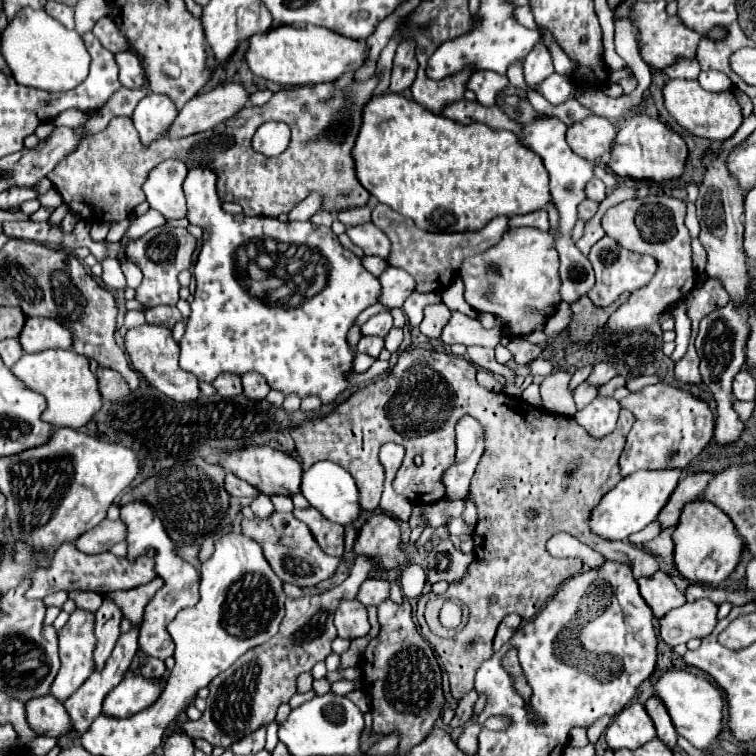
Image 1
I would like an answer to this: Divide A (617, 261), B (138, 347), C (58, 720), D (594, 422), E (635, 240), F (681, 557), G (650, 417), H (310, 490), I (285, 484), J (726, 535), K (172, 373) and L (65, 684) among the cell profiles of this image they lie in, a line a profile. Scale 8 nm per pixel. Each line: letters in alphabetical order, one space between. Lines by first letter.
A
B K
C
D
E
F J
G
H
I
L

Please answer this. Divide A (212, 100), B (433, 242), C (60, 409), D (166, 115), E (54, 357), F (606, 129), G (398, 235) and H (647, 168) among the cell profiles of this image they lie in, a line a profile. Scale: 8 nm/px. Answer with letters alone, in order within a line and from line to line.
A
B G
C E
D
F
H

